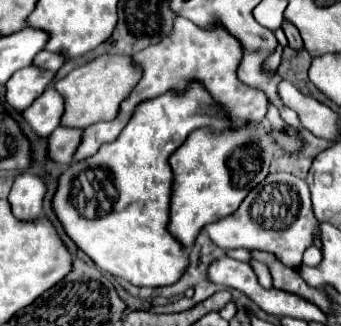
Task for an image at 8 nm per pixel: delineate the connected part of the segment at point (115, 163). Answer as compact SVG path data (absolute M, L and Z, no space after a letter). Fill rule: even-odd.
M192 83L186 93L164 93L140 103L116 141L104 143L96 155L70 165L70 169L60 175L52 205L70 239L92 257L102 271L122 277L132 285L174 285L186 273L188 255L184 245L168 231L168 207L172 197L172 169L168 159L194 129L212 127L224 131L232 125L234 123L224 117L222 109L208 97L200 83ZM78 169L90 169L92 177L102 177L102 209L96 209L92 217L82 215L72 203Z

